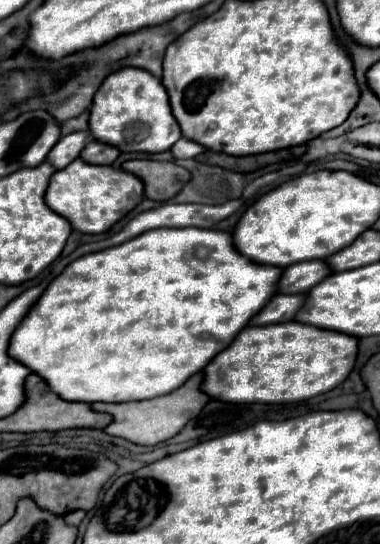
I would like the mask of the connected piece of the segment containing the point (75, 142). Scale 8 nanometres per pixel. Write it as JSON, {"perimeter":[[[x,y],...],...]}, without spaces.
{"perimeter":[[[76,131],[70,135],[64,135],[48,153],[48,163],[52,163],[56,169],[64,169],[68,163],[72,163],[84,145],[88,143],[88,133],[86,131]]]}

